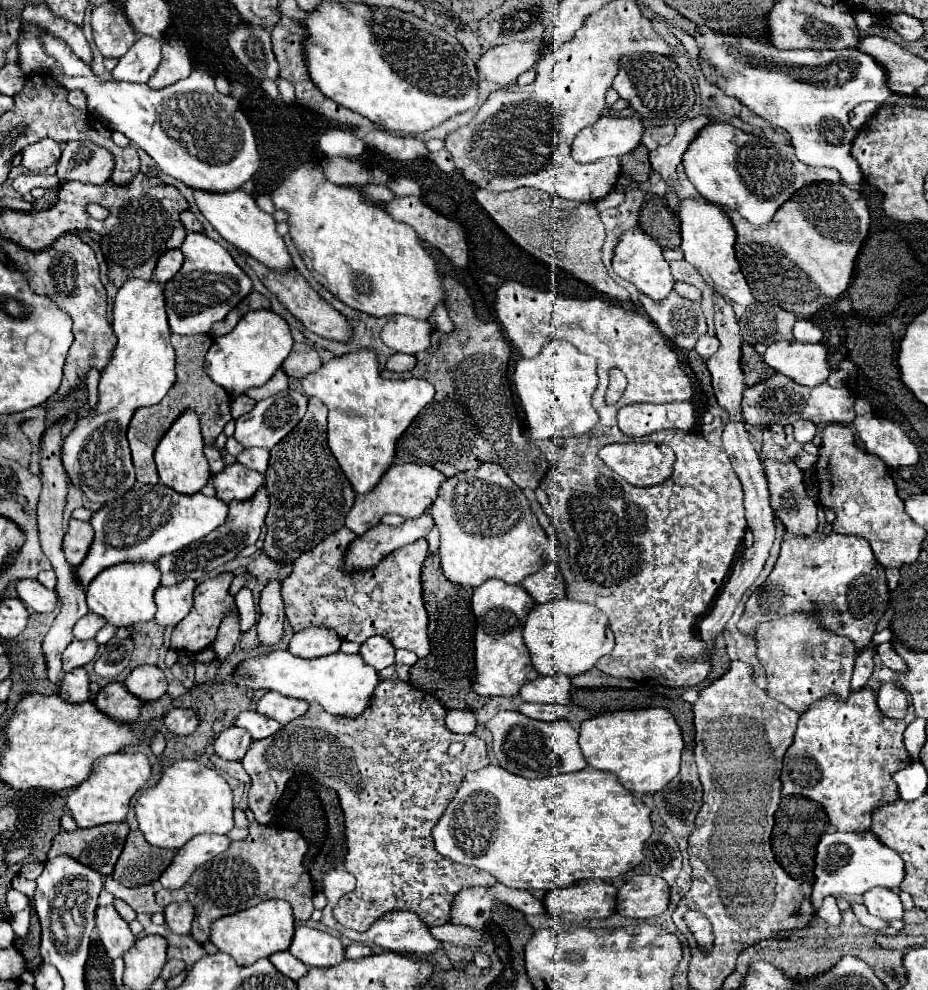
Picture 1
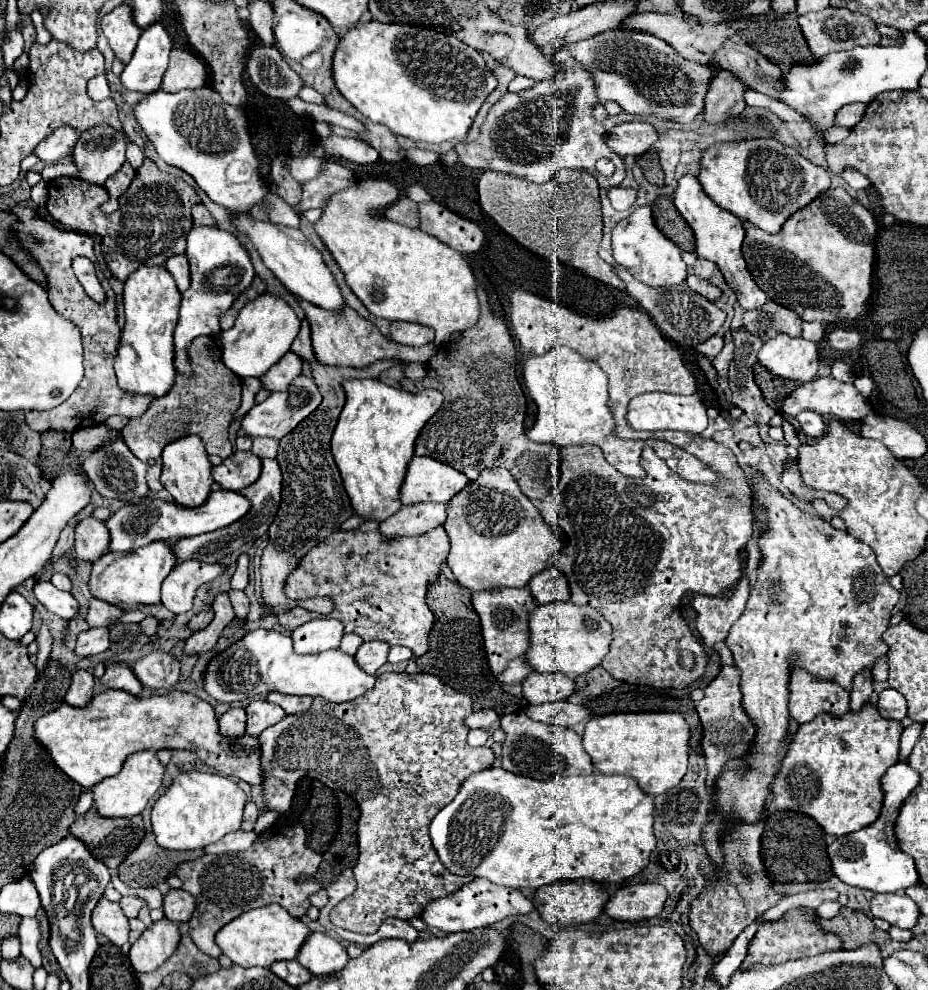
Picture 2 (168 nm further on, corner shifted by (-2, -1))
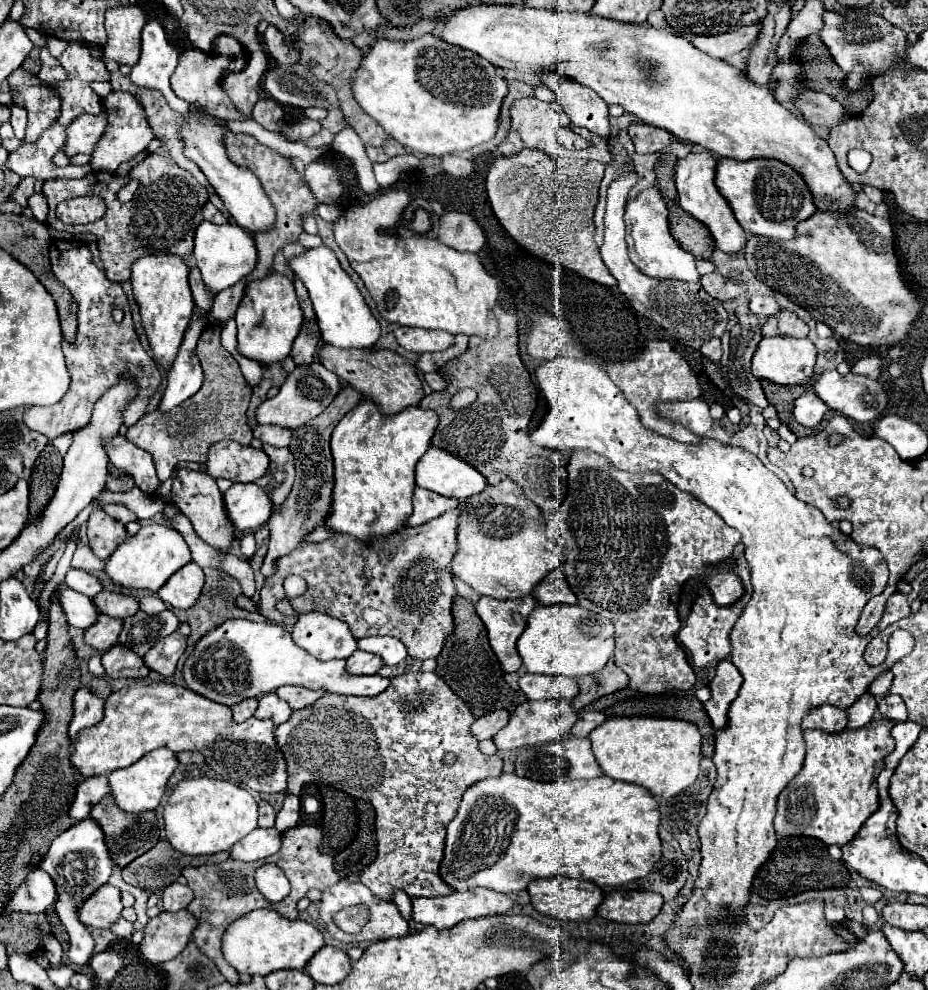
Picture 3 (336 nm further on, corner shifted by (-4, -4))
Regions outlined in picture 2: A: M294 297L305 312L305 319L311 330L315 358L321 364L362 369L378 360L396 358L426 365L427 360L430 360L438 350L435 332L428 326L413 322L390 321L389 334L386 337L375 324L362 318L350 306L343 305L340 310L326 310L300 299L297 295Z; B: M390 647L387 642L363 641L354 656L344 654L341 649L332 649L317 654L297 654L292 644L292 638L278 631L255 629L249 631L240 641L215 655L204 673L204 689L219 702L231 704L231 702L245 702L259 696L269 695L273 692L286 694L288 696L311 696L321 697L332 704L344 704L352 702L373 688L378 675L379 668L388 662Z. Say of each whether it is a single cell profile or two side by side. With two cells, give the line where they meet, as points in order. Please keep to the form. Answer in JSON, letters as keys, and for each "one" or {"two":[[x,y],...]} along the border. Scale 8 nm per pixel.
{"A":{"two":[[388,336],[392,341],[397,341],[404,345],[418,346],[434,342]]},"B":{"two":[[354,656],[356,663],[364,671],[375,675]]}}

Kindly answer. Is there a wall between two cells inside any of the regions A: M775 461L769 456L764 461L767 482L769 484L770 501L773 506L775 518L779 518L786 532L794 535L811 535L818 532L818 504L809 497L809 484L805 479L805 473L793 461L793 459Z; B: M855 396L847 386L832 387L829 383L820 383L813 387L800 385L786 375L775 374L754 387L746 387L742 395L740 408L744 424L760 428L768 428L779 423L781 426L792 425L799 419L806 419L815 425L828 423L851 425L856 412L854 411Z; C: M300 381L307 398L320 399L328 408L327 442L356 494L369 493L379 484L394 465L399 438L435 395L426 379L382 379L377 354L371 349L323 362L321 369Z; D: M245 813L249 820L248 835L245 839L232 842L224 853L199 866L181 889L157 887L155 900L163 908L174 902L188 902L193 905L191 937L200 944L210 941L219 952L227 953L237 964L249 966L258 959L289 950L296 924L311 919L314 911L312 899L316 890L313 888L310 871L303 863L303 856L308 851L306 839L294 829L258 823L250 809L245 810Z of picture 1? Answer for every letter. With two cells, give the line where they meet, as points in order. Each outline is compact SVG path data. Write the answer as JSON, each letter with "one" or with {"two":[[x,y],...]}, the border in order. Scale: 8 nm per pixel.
{"A":"one","B":"one","C":"one","D":{"two":[[297,922],[286,900],[269,898],[217,918],[210,925],[209,940]]}}

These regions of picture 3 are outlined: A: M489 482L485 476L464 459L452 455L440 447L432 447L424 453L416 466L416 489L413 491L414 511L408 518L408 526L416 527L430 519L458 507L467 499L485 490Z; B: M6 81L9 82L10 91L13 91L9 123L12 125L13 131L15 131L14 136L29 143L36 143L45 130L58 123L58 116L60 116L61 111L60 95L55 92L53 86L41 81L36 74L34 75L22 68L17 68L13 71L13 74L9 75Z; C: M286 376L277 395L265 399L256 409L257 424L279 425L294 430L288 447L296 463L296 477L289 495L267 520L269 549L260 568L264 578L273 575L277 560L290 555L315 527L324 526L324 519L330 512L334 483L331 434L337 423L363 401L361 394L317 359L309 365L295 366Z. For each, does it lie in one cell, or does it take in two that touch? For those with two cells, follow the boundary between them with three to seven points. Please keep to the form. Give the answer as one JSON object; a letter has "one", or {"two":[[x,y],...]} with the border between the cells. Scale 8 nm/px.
{"A":{"two":[[416,487],[421,486],[445,496],[452,496],[460,503]]},"B":{"two":[[11,104],[19,105],[26,111],[27,122],[24,139]]},"C":{"two":[[344,382],[336,396],[323,410],[294,430]]}}

